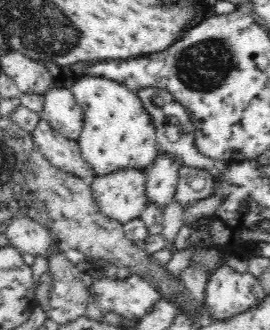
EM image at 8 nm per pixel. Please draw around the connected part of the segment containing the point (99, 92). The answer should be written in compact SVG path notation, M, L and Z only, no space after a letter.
M83 77L70 88L83 110L84 126L77 144L81 159L95 176L105 176L129 168L147 170L160 155L156 128L139 97L112 79Z

